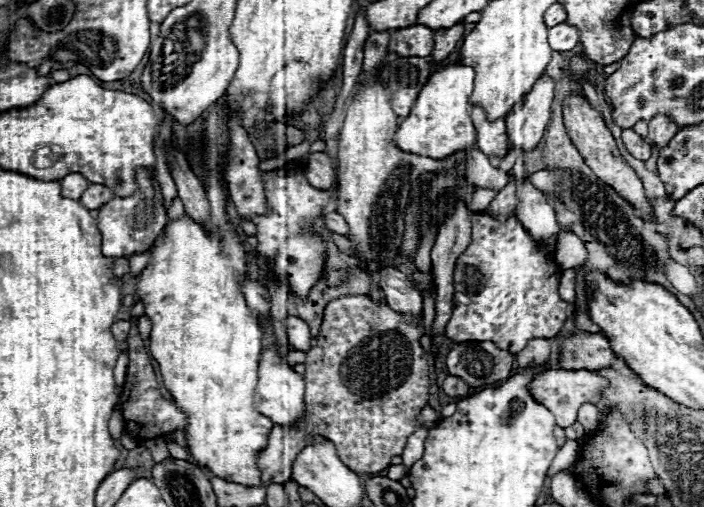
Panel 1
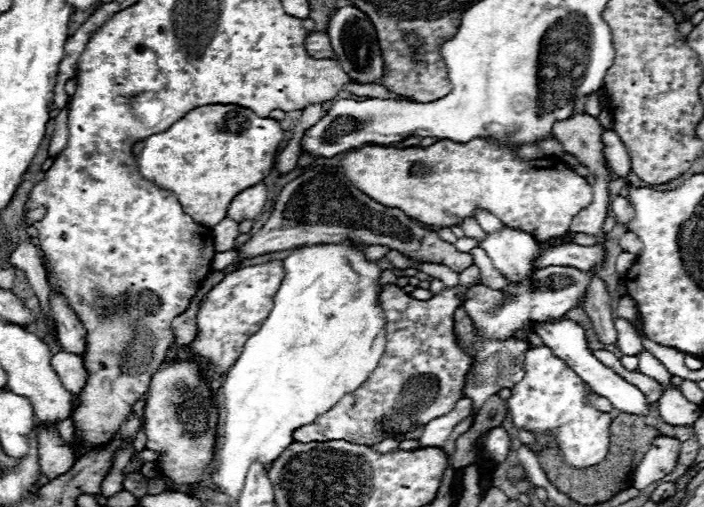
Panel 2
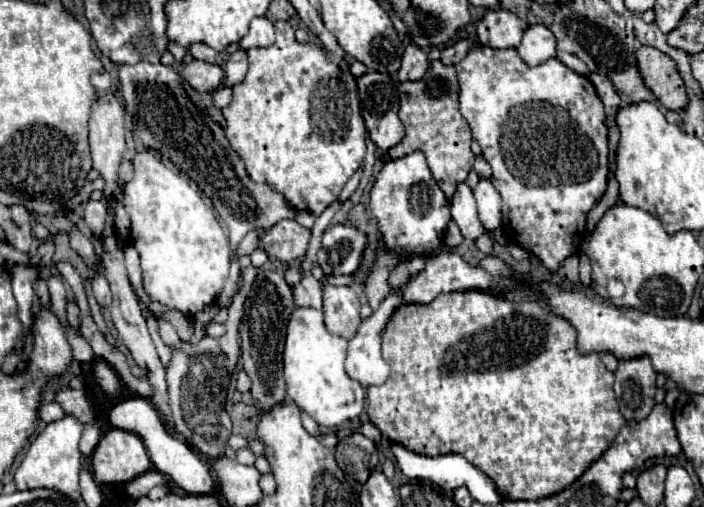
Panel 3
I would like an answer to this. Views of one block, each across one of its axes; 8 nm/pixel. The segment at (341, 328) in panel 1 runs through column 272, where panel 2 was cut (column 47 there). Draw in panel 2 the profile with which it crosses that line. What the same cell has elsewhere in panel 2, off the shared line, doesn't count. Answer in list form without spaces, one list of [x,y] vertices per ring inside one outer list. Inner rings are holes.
[[[38,424],[38,462],[40,462],[40,478],[36,486],[44,486],[50,480],[66,474],[74,462],[76,454],[68,442],[62,440],[56,428],[46,428]]]

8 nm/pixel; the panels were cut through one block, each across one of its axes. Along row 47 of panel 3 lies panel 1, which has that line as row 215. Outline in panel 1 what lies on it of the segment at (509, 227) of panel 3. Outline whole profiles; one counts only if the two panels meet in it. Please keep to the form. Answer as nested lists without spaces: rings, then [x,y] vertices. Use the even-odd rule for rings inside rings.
[[[474,212],[472,242],[466,248],[466,252],[458,258],[454,270],[454,310],[446,326],[446,336],[456,344],[466,340],[490,340],[498,348],[508,350],[512,354],[524,350],[528,340],[556,336],[564,326],[564,320],[568,318],[568,302],[564,302],[558,294],[560,274],[562,268],[548,254],[540,252],[538,244],[528,236],[524,226],[516,218],[498,222],[488,214]]]

